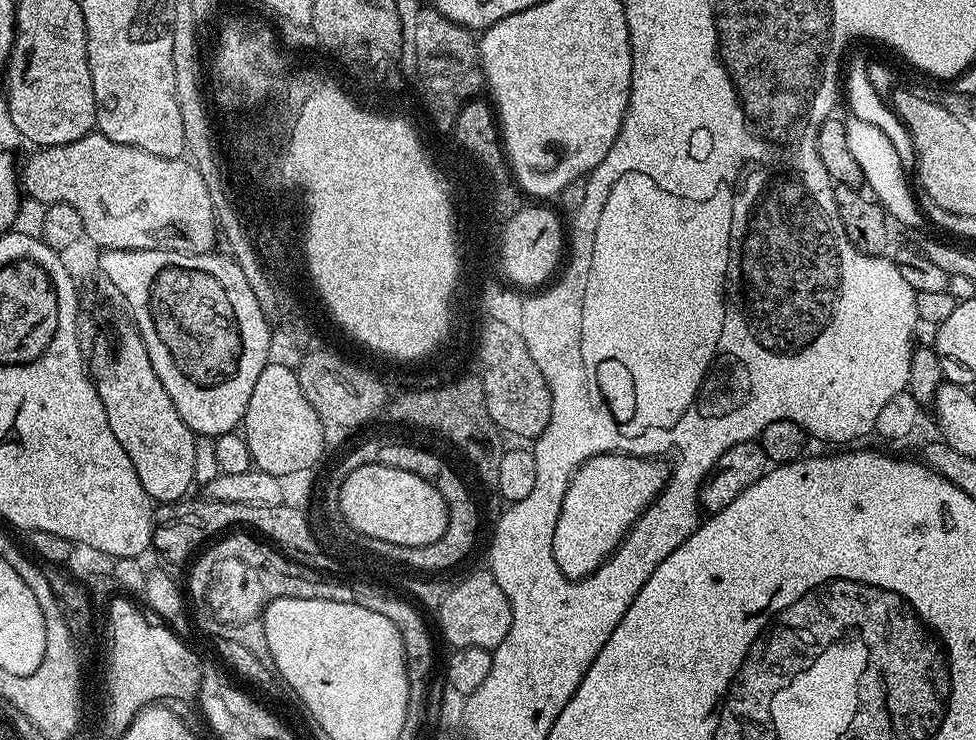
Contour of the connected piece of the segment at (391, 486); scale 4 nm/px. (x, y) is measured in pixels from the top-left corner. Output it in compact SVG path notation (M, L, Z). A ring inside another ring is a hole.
M374 463L361 466L342 482L339 511L342 520L360 536L422 547L438 542L448 525L448 507L431 479Z

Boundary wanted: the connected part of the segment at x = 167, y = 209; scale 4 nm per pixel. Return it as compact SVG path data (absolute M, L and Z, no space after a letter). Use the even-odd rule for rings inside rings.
M93 130L87 136L78 138L78 142L69 144L59 144L53 148L41 147L28 160L28 165L22 168L22 188L40 203L40 206L49 204L65 204L74 206L78 210L78 215L82 218L85 237L97 244L97 249L107 250L109 248L133 248L134 250L154 250L155 248L165 248L171 252L211 252L218 242L218 221L216 211L210 198L210 190L202 178L202 174L188 158L162 158L158 154L146 154L146 150L138 150L134 146L122 146L118 142L110 142L99 130Z

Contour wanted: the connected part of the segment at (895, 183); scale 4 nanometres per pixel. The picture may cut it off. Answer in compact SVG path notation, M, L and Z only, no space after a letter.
M856 116L847 117L845 124L847 142L854 158L857 159L858 166L862 169L865 187L872 190L871 195L894 222L896 220L908 228L920 227L922 214L911 195L912 192L907 182L908 173L902 168L902 162L900 162L894 146L890 143L890 139L880 128L860 120Z

